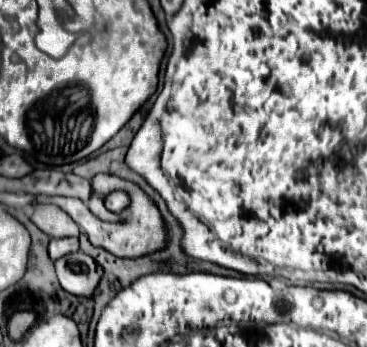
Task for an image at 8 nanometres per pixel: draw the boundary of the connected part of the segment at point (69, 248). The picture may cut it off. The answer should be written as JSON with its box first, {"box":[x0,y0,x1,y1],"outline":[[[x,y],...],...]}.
{"box":[49,238,79,260],"outline":[[[53,238],[49,242],[49,256],[53,260],[59,260],[77,250],[79,250],[79,238]]]}

